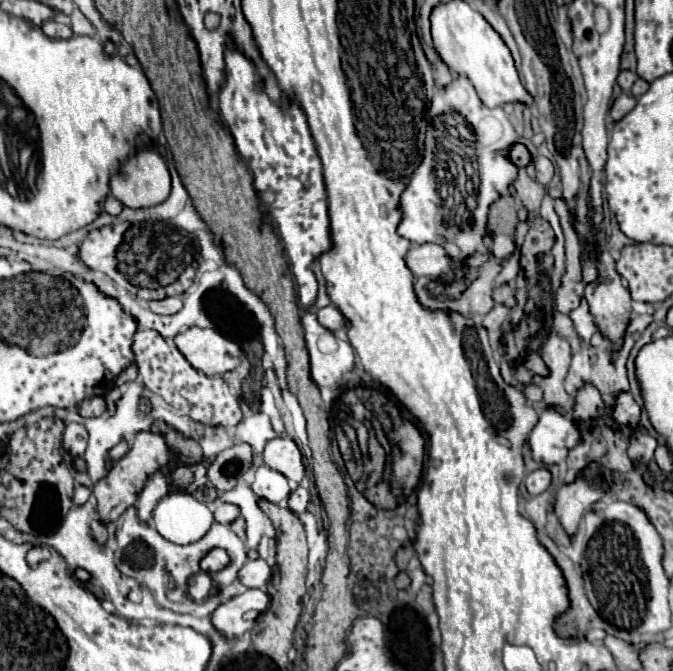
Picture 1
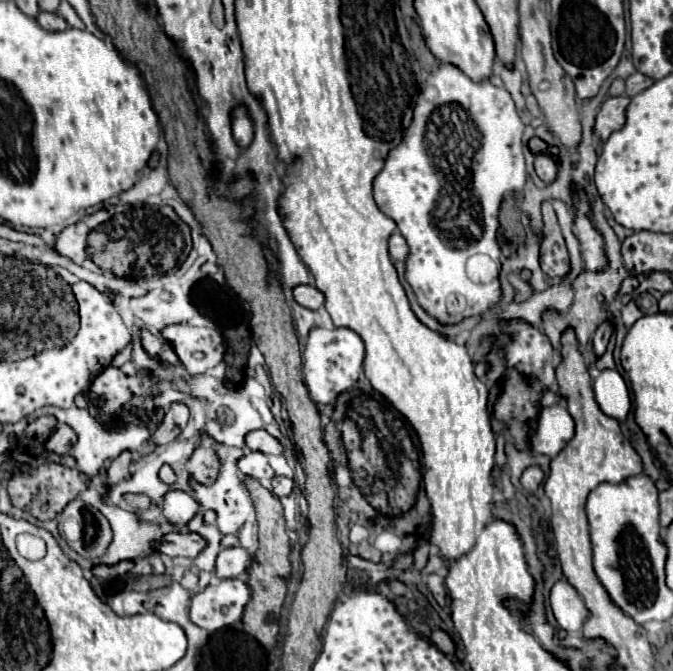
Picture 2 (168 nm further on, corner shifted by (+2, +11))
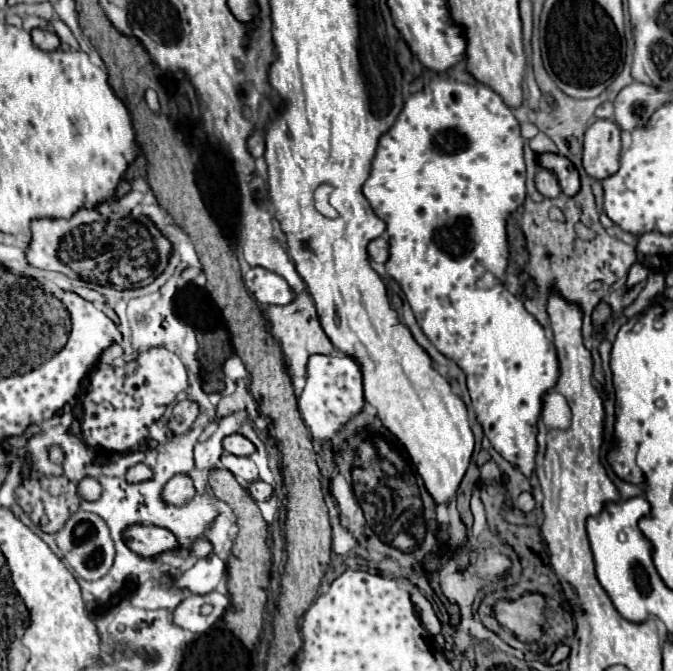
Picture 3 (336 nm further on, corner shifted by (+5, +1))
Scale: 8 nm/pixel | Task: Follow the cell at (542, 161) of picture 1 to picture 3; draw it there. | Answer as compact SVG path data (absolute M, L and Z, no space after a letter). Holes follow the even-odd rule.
M538 167L536 171L536 189L544 195L544 197L558 197L560 195L560 185L554 177L552 171Z

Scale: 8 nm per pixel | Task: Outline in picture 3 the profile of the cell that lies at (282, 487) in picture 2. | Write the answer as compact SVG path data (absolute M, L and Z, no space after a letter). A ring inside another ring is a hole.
M264 481L252 483L252 487L250 487L248 491L250 491L250 495L252 495L254 501L270 501L272 495L274 495L272 485L268 485L268 483L264 483Z

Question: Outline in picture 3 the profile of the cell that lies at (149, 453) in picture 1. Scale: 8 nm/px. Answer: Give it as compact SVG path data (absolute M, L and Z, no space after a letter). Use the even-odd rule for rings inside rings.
M194 401L176 403L176 407L172 411L172 417L168 421L168 429L172 431L172 435L182 435L182 433L190 431L190 427L196 421L198 413L200 413L200 409Z

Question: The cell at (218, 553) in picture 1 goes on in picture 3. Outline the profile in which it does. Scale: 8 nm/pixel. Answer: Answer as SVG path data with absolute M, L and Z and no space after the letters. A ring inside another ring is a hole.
M132 525L124 533L126 545L144 559L154 559L168 551L180 551L182 545L178 543L176 535L168 529L154 527L154 525Z

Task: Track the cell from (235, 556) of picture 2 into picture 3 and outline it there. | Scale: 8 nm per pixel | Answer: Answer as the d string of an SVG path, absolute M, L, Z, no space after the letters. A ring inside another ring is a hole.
M208 555L198 559L186 573L182 573L174 585L188 587L196 595L206 595L218 587L220 581L226 579L226 563L218 559L218 555Z

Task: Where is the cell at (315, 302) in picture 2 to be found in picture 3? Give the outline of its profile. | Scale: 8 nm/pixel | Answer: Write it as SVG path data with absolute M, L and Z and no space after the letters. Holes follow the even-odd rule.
M252 267L244 279L250 295L260 305L286 305L296 295L280 275L262 267Z

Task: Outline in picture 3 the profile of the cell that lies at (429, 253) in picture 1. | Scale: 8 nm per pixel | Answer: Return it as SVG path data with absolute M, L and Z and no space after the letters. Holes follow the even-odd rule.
M378 237L374 239L370 245L368 245L368 253L372 257L372 261L376 263L386 263L388 257L390 257L390 251L388 251L388 239L386 237Z

